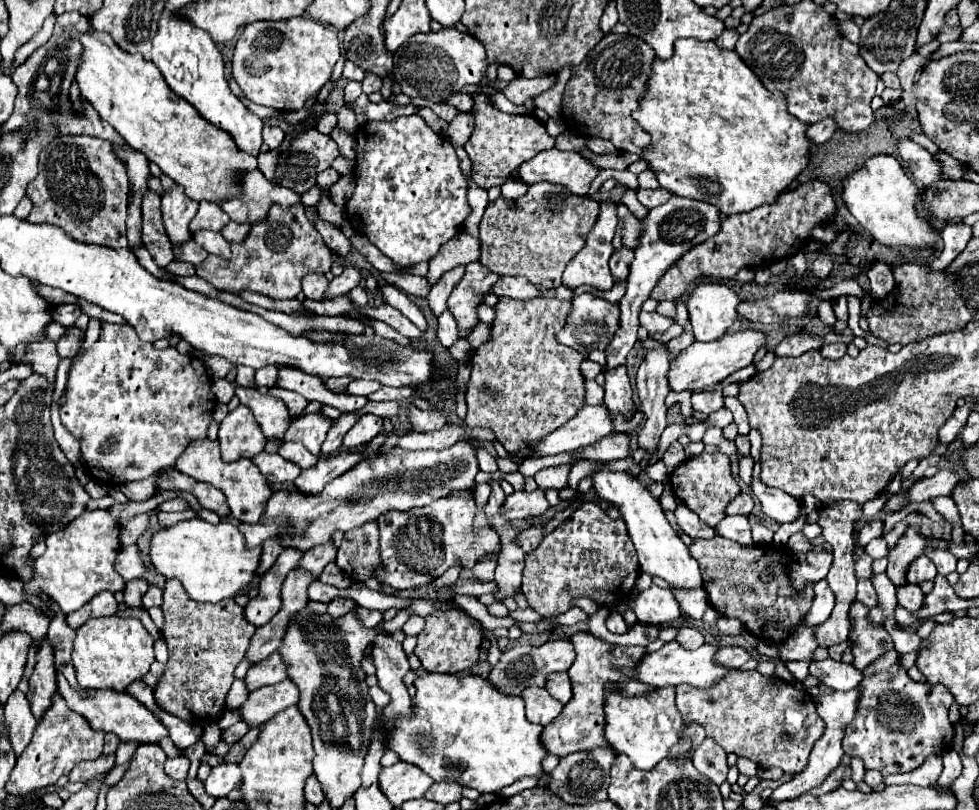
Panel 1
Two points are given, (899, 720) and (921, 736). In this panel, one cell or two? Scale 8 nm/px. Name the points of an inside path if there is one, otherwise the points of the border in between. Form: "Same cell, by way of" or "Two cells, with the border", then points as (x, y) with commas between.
Same cell, by way of (918, 725)

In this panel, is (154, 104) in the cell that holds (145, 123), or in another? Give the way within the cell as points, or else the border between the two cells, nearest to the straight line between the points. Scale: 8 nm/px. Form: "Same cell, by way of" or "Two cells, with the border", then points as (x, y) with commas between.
Same cell, by way of (142, 110)

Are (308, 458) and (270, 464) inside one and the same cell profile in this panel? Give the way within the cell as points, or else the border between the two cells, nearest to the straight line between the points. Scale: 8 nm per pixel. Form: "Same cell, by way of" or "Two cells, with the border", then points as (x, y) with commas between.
Two cells, with the border (278, 452), (284, 459), (294, 462), (295, 464), (298, 464), (298, 467), (301, 467), (301, 470)

